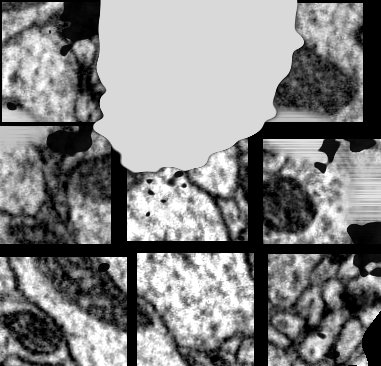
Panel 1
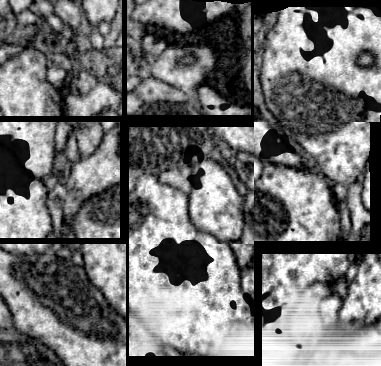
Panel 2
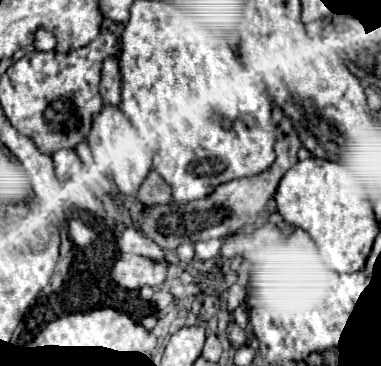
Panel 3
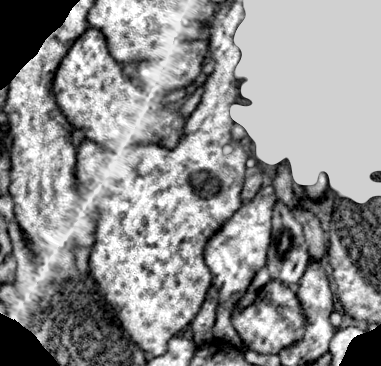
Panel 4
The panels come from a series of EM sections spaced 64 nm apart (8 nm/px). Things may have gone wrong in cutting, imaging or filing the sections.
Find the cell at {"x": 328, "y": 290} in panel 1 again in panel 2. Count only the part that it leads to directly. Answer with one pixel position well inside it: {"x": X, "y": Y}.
{"x": 331, "y": 307}

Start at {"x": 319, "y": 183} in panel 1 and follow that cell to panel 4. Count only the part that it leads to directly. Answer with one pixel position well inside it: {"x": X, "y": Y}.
{"x": 276, "y": 319}

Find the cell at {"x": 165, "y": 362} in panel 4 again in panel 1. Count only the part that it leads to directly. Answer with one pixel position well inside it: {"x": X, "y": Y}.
{"x": 292, "y": 324}

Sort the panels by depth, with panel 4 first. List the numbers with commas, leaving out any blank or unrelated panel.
4, 3, 2, 1

